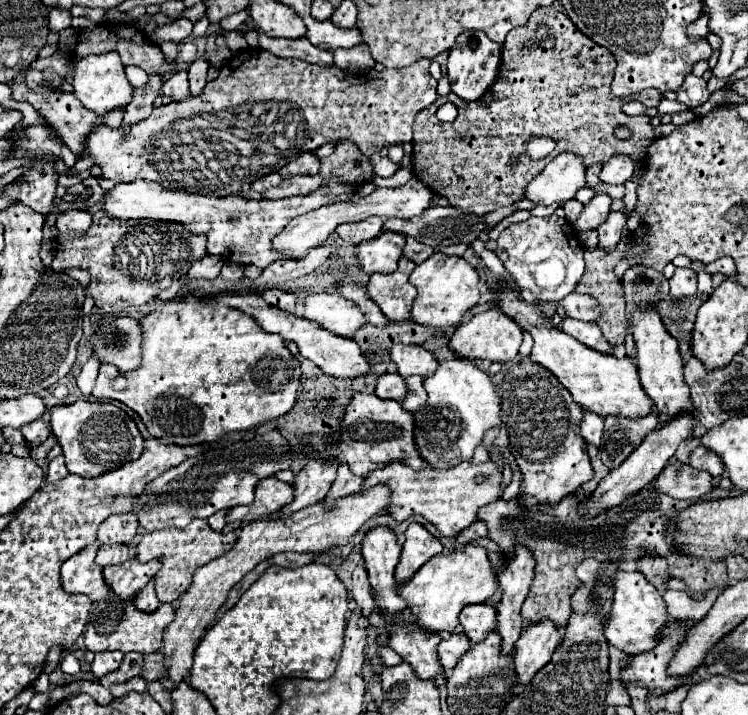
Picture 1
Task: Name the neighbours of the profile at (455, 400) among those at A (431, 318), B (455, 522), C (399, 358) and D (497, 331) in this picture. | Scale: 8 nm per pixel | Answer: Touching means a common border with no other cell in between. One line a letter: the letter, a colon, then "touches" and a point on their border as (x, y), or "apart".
A: apart
B: touches (449, 467)
C: touches (434, 371)
D: touches (464, 358)

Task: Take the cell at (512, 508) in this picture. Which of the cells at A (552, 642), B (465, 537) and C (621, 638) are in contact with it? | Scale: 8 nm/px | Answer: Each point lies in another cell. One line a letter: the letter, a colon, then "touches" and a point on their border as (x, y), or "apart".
A: touches (546, 619)
B: touches (486, 526)
C: touches (627, 570)

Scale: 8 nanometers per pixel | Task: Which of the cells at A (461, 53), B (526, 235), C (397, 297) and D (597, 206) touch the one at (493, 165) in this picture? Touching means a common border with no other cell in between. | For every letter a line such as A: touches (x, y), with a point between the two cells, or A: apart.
A: touches (488, 88)
B: apart
C: apart
D: apart

